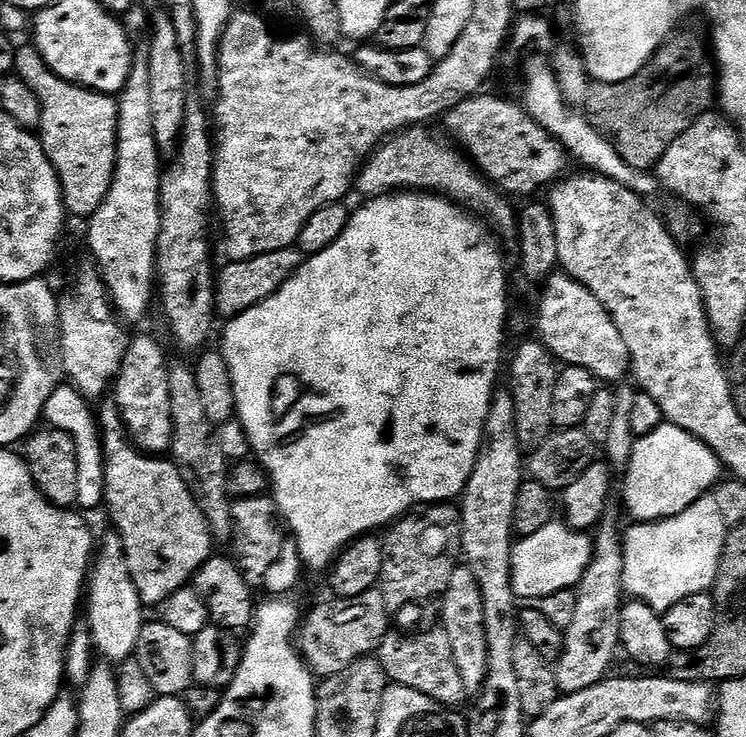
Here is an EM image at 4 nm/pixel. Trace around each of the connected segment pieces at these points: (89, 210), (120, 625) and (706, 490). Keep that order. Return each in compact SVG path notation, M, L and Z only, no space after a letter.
M35 46L17 47L14 72L38 94L42 106L38 139L60 179L65 209L71 215L91 218L102 206L116 169L117 101L107 92L94 92L61 78L46 66Z
M109 534L104 541L99 541L94 563L90 568L90 579L86 584L86 627L92 634L95 651L100 652L105 661L123 662L133 659L138 646L138 634L142 634L146 623L146 606L140 601L138 586L130 578L130 566L126 566L126 554L122 538Z
M663 422L633 446L624 476L624 504L636 522L665 520L682 514L694 502L709 495L718 483L718 461L708 447L686 430Z

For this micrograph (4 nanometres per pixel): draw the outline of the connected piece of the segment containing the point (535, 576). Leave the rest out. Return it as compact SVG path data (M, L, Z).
M559 523L546 524L537 533L519 537L512 545L512 589L521 601L539 602L555 591L575 589L582 574L586 574L586 566L590 566L593 537Z

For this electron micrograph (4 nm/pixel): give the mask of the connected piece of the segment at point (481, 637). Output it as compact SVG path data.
M457 566L450 578L450 586L444 591L440 604L440 620L450 636L455 665L462 676L468 694L479 693L488 674L488 650L486 648L486 621L482 614L482 590L478 590L478 578L467 566Z

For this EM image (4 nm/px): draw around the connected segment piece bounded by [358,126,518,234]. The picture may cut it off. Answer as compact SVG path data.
M413 126L405 128L403 132L397 132L388 137L371 156L364 162L358 177L358 192L360 188L361 197L371 198L383 196L389 192L401 190L415 190L418 192L430 192L448 197L457 204L479 214L497 233L515 233L518 228L518 212L511 208L509 197L501 192L495 184L487 181L481 176L476 165L468 159L467 155L447 135L439 136L431 132L428 126Z

